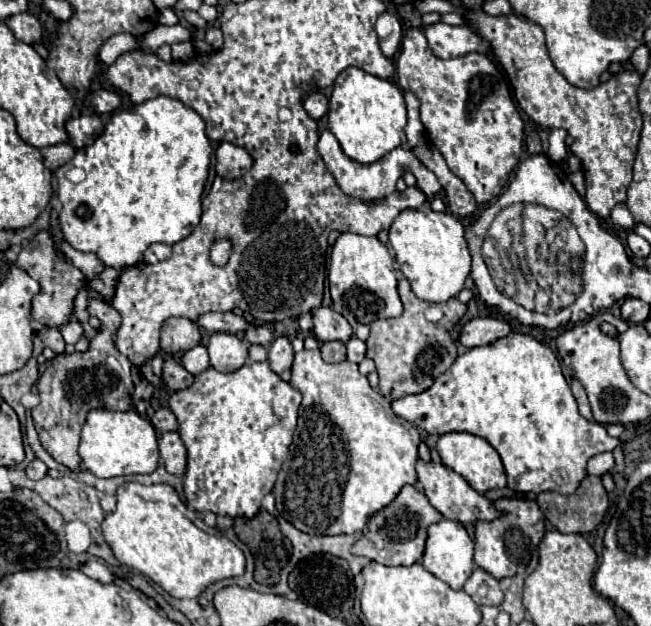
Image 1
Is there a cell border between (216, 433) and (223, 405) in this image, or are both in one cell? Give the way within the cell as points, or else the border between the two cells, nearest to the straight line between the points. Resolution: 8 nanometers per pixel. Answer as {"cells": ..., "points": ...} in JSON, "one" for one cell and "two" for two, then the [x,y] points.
{"cells":"one","points":[[225,421]]}

